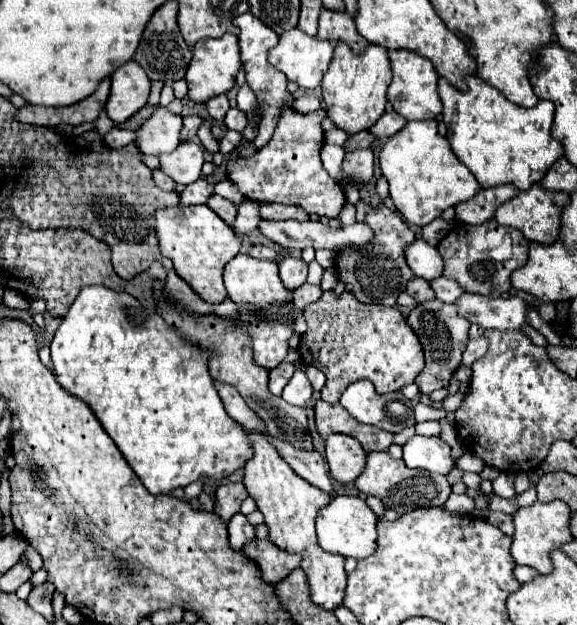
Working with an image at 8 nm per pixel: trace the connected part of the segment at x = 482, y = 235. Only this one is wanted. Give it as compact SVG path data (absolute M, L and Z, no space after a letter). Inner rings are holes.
M489 219L481 225L467 225L467 223L459 223L455 225L449 235L437 245L443 261L445 261L445 271L443 275L447 279L455 279L459 285L463 285L463 289L467 293L479 293L479 295L491 295L491 297L501 297L503 293L507 293L511 289L511 273L519 267L525 265L527 261L527 247L529 241L513 227L503 227L499 225L495 219ZM509 235L513 239L513 255L507 261L493 261L487 255L487 249L497 247L503 237Z

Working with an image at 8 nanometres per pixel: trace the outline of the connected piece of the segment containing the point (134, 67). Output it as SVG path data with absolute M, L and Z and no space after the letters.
M127 61L111 75L111 95L105 105L107 115L119 123L147 105L151 81L137 61Z

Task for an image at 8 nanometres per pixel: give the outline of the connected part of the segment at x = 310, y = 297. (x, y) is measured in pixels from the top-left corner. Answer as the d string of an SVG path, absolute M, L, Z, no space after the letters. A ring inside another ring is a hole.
M305 283L305 285L301 285L299 289L295 289L293 291L293 303L295 303L295 307L297 309L305 309L309 303L313 303L313 301L317 301L319 297L321 297L321 287L319 285L309 285L309 283Z

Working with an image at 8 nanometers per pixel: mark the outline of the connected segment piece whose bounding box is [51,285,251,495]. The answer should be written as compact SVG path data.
M89 285L83 287L77 295L77 299L73 301L73 305L69 307L67 315L63 317L59 329L53 335L51 341L51 359L53 359L53 369L55 369L55 377L59 381L59 385L81 397L87 405L91 405L93 413L97 415L97 419L101 421L103 429L109 433L109 437L115 441L115 445L119 447L119 451L123 453L123 457L127 459L127 463L131 465L131 469L137 473L137 477L141 479L141 483L147 487L149 493L159 495L159 493L169 493L177 487L185 487L197 479L223 479L229 473L233 473L235 469L243 467L245 461L251 457L251 447L247 443L247 431L227 415L221 397L217 395L217 389L213 387L213 379L207 371L207 355L203 351L199 351L195 345L191 345L189 341L185 343L173 327L169 327L163 317L151 309L147 309L145 305L141 305L133 295L125 293L125 291L113 291L101 285Z

